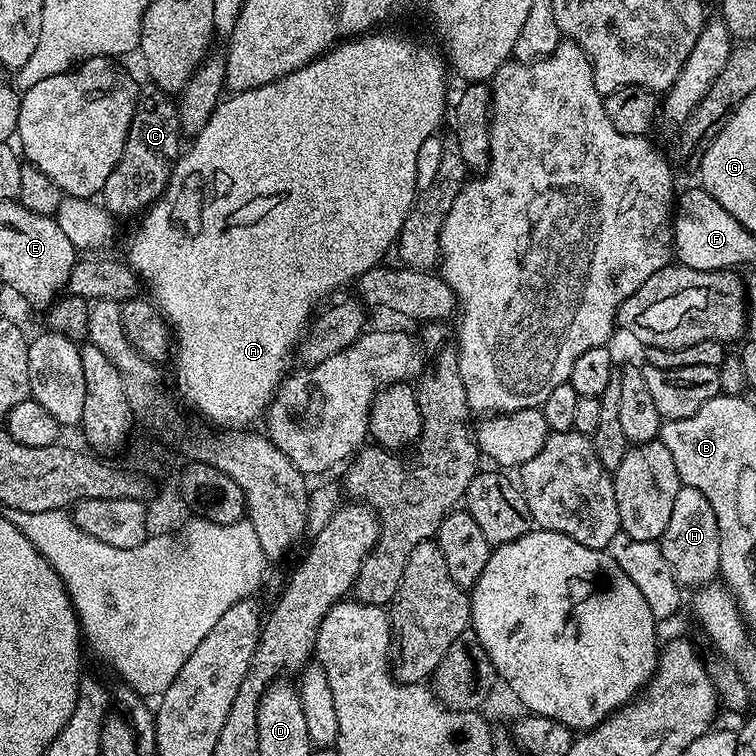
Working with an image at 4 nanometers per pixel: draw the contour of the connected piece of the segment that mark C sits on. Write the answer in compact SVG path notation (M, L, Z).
M159 90L153 93L153 96L139 97L130 122L126 146L122 150L122 158L118 166L114 166L110 178L106 178L102 204L116 218L132 216L135 212L140 214L152 207L155 200L166 190L172 165L182 151L180 115L176 109L176 100Z

